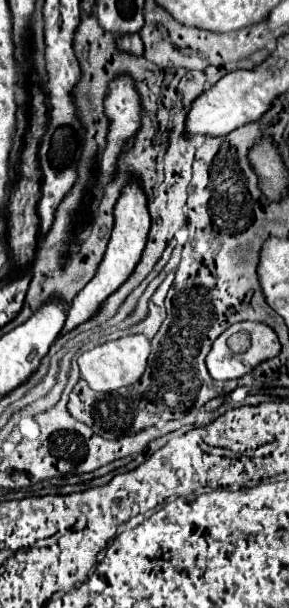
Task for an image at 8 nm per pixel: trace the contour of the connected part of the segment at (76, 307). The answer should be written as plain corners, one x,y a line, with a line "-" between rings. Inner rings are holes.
132,179
132,181
128,181
124,185
118,201
114,205
114,227
112,227
112,233
110,233
110,241
108,241
104,259
100,261
100,265
98,265
96,275
92,277
92,281
72,299
70,311
66,311
66,323
64,323
60,335
70,333
80,323
86,323
88,319
92,319
98,313
98,309
102,307
102,303
114,291
118,291
118,287
122,287
122,283
126,283
126,279
132,275
134,267
140,261
142,249
146,247
148,231
150,231
150,213
148,213
146,191
142,191
140,179

